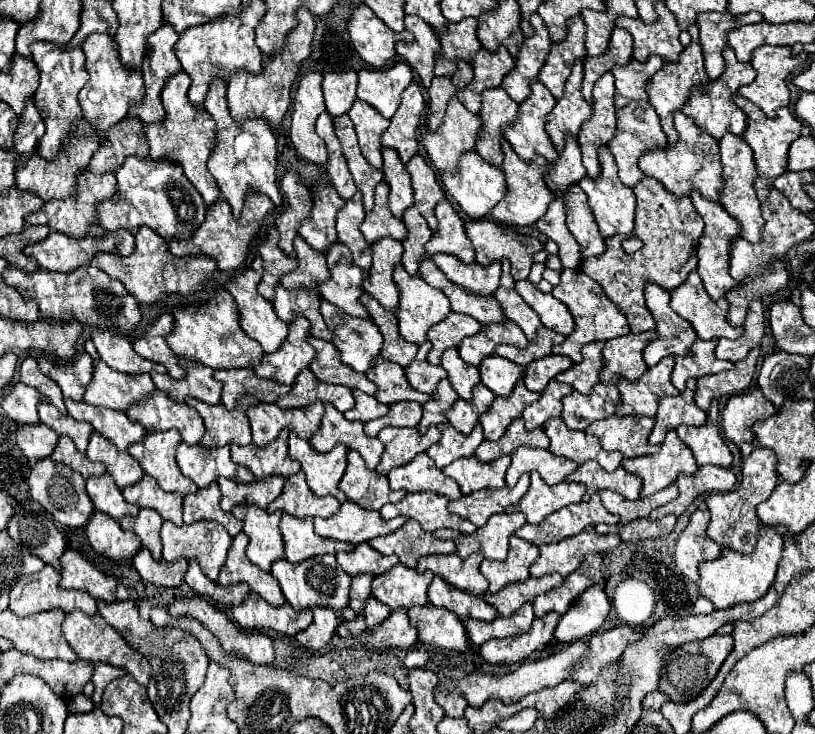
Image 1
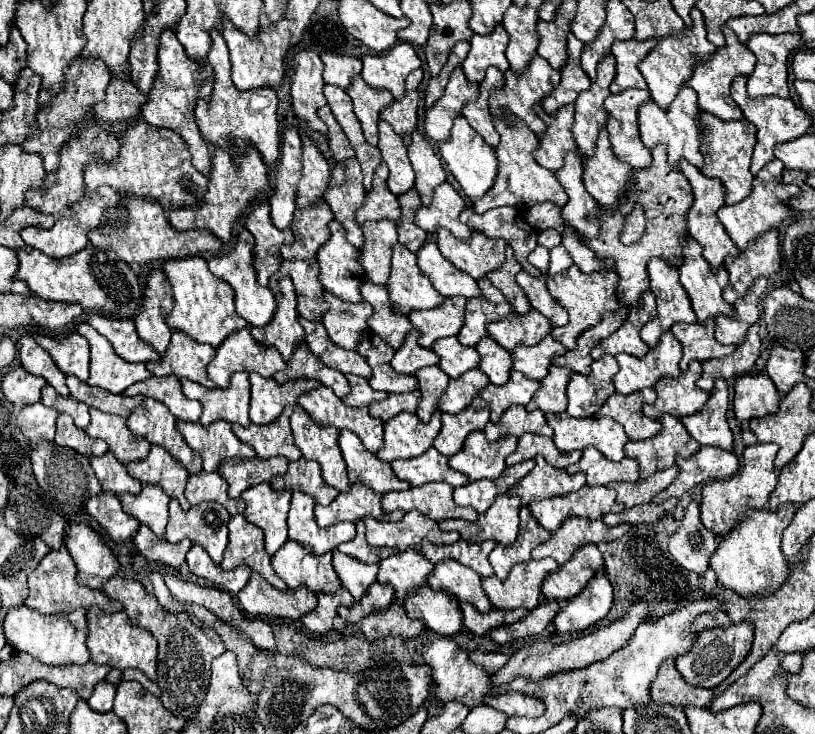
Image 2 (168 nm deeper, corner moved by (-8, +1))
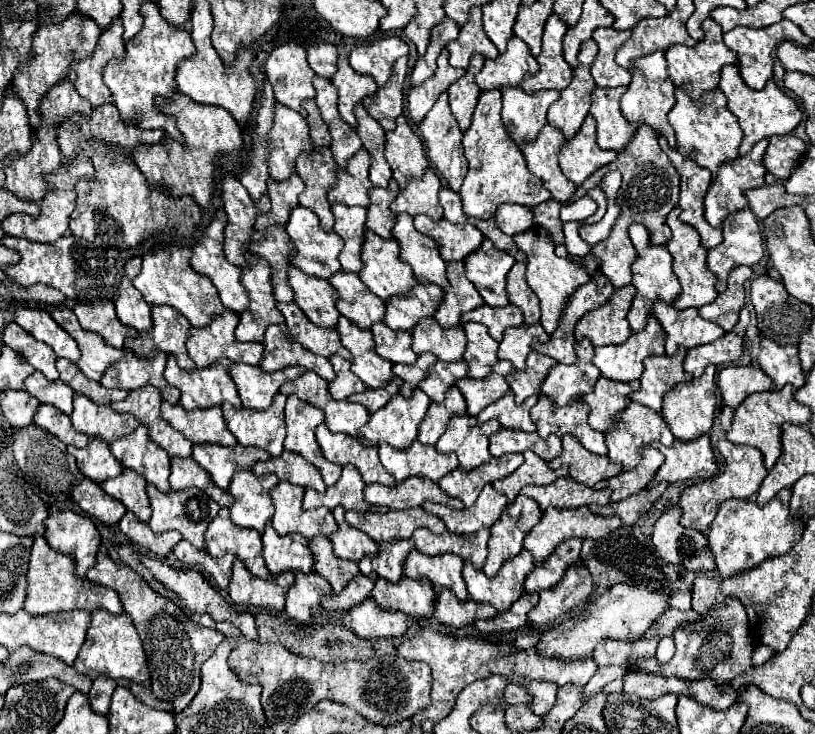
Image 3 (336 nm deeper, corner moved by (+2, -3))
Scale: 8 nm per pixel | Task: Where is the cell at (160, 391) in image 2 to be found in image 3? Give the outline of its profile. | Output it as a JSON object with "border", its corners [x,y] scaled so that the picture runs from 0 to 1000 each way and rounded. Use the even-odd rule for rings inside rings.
{"border":[[[153,477],[153,490],[131,501],[124,523],[129,529],[151,529],[158,534],[185,523],[195,529],[200,545],[210,550],[220,550],[222,534],[217,529],[210,529],[200,518],[202,490],[205,485],[190,485],[190,490],[166,490],[166,485],[161,485],[161,480]]]}

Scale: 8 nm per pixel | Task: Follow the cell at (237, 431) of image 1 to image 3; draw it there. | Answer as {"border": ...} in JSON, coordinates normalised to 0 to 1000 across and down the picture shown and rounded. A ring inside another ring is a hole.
{"border":[[[205,488],[202,501],[202,518],[205,523],[222,531],[222,553],[227,559],[242,559],[242,556],[261,556],[271,553],[274,548],[281,548],[288,559],[296,556],[296,545],[288,529],[288,520],[281,512],[281,490],[271,490],[261,501],[239,504],[239,507],[225,507],[215,490]]]}

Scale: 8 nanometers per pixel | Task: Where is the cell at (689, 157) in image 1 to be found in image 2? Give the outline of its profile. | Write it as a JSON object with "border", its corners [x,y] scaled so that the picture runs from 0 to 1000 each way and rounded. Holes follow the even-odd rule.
{"border":[[[843,114],[836,117],[836,125],[828,131],[826,142],[821,142],[818,150],[809,147],[804,136],[796,136],[796,139],[787,142],[787,147],[784,147],[784,180],[787,180],[789,196],[794,202],[801,202],[806,196],[816,196],[818,199],[821,221],[826,226],[831,226],[831,221],[836,215],[843,215],[850,226],[860,229],[863,226],[863,210],[858,207],[858,199],[860,199],[860,174],[855,172],[855,155],[858,155],[855,128]]]}

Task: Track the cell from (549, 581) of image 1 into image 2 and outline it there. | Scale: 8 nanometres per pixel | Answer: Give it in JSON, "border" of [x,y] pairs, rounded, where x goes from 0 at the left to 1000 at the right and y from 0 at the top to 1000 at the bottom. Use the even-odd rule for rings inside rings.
{"border":[[[679,760],[649,763],[627,774],[620,793],[607,785],[593,787],[593,804],[607,828],[659,828],[664,817],[666,787],[686,768]]]}

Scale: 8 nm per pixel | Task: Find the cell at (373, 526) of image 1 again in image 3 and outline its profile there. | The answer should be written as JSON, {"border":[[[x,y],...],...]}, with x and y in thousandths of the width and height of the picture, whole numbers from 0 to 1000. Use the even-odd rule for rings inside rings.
{"border":[[[421,635],[421,646],[416,651],[416,657],[406,665],[401,665],[401,670],[391,673],[387,668],[374,668],[374,678],[372,678],[372,695],[387,695],[387,692],[404,692],[411,695],[413,689],[421,689],[423,695],[436,695],[436,698],[463,698],[463,700],[472,700],[475,692],[465,689],[455,689],[448,681],[448,659],[440,649],[440,643],[431,635]]]}

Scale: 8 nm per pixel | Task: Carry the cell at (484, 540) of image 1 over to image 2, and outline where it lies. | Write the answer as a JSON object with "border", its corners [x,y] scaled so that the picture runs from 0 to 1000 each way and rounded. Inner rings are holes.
{"border":[[[610,676],[607,687],[600,689],[598,698],[588,703],[585,711],[573,708],[541,708],[539,719],[551,725],[561,722],[568,736],[575,738],[595,738],[605,733],[612,741],[629,741],[637,722],[637,692],[639,681],[634,676]]]}

